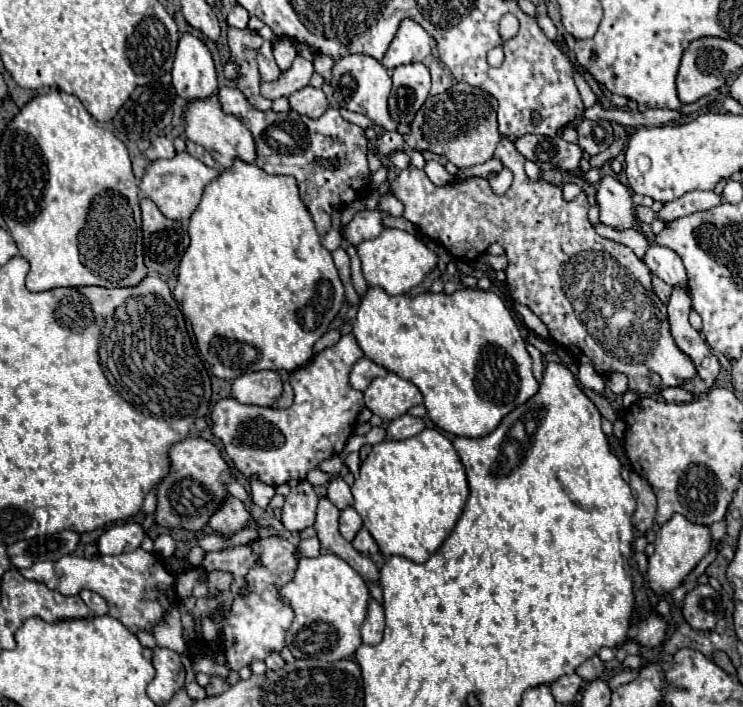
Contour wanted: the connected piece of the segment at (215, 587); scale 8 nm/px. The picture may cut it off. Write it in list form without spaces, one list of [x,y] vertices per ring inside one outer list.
[[[210,571],[208,573],[208,595],[218,595],[222,591],[228,591],[234,577],[228,571]]]

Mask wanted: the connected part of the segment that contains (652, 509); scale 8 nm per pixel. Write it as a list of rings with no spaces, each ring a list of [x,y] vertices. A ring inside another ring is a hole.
[[[632,473],[630,475],[630,489],[634,493],[634,499],[638,503],[636,513],[634,513],[634,527],[640,533],[648,533],[654,525],[654,515],[656,515],[656,495],[646,479],[640,475]]]

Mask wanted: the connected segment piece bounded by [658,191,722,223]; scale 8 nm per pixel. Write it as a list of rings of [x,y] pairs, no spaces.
[[[688,191],[688,193],[682,195],[680,199],[666,203],[666,205],[660,209],[658,219],[670,223],[670,221],[674,221],[674,219],[692,215],[692,213],[696,213],[696,211],[706,211],[706,209],[718,207],[720,203],[722,203],[722,197],[716,195],[714,191]]]

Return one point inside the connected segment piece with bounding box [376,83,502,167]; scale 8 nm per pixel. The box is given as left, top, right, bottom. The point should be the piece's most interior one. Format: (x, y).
(460, 123)

